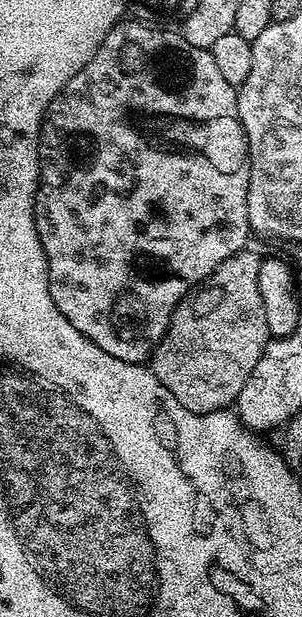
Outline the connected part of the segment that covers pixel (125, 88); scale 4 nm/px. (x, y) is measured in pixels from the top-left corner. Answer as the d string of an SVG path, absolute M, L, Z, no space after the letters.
M120 21L112 28L108 37L104 37L104 41L100 41L100 49L96 49L96 53L92 53L92 61L88 61L88 65L84 65L84 69L80 69L80 73L76 73L76 77L72 77L72 81L68 81L68 85L64 85L64 89L60 89L60 93L52 101L52 105L48 105L46 115L42 119L42 131L38 135L39 169L38 185L34 196L34 224L36 225L36 233L40 237L40 245L44 249L46 268L48 269L48 285L52 293L52 301L56 301L56 309L60 309L60 313L64 313L64 317L68 317L70 324L84 337L88 337L88 341L100 345L100 349L104 349L104 353L112 353L112 357L120 357L120 361L145 364L158 342L164 337L172 313L179 301L199 285L205 284L214 274L214 270L224 261L228 261L228 257L232 257L238 251L247 250L249 243L246 242L249 241L250 235L252 236L250 218L248 217L250 147L246 143L246 134L238 116L237 90L232 85L228 85L227 79L222 76L219 67L216 66L216 61L212 61L212 53L209 50L200 49L196 45L188 45L188 41L184 41L184 37L177 30L161 31L163 29L161 26L151 25L145 21L126 22Z

